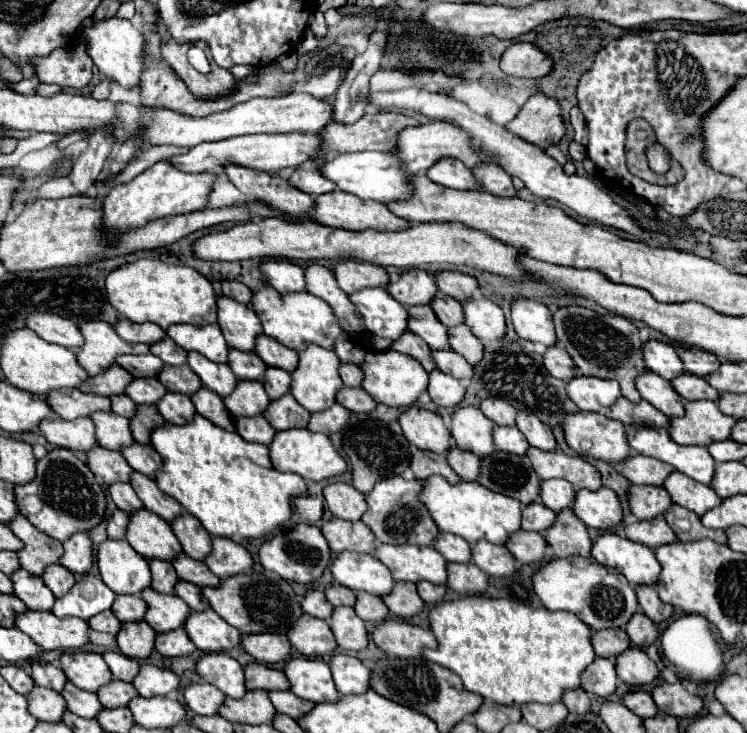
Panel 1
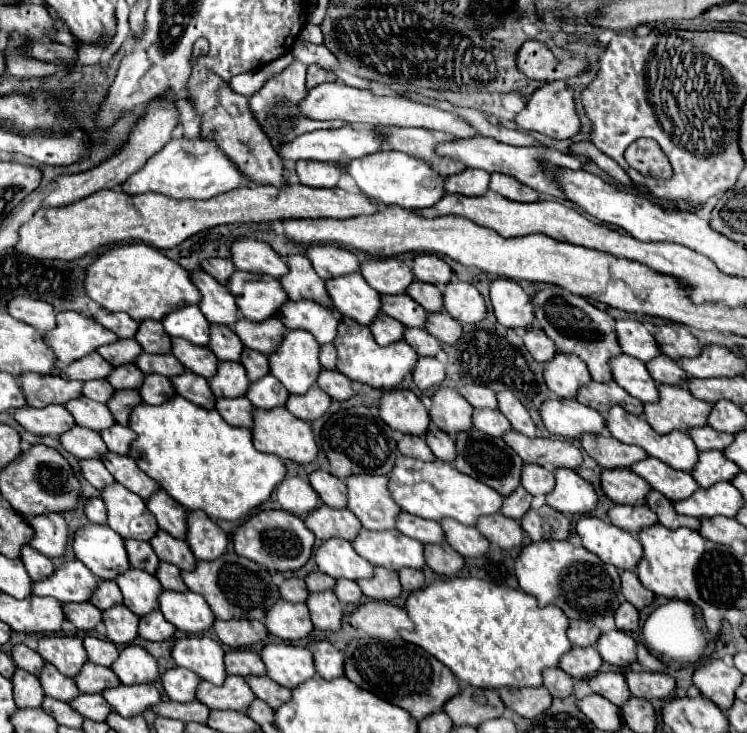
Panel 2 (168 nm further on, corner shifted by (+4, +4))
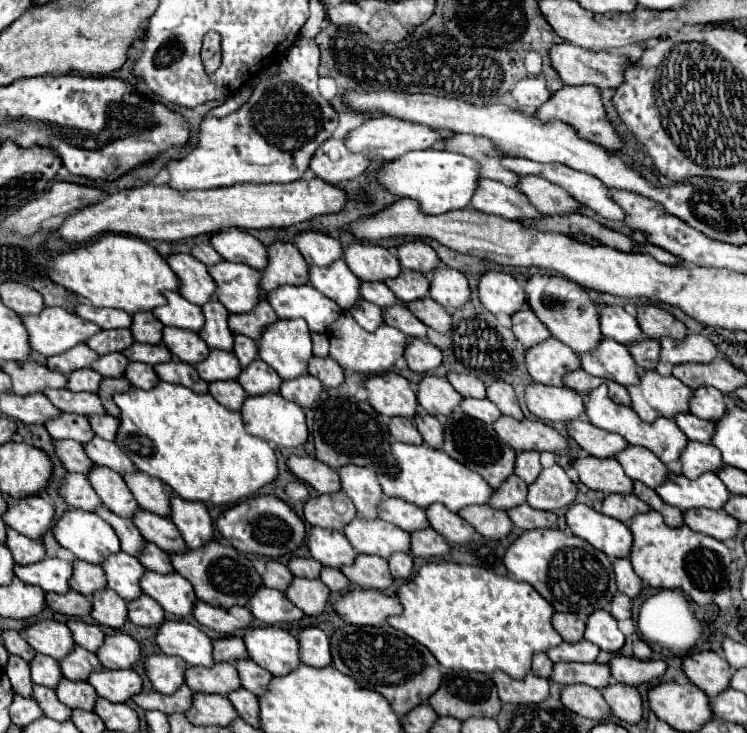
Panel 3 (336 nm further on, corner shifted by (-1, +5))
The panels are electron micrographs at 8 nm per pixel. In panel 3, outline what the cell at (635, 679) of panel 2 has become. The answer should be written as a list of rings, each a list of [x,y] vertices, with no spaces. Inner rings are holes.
[[[617,654],[609,660],[609,668],[611,668],[611,676],[617,682],[637,686],[641,682],[651,682],[659,678],[667,670],[667,664],[663,660],[637,660],[631,656]]]

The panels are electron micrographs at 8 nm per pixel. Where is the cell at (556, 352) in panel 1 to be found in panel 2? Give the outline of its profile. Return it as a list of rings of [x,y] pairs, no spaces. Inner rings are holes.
[[[532,325],[530,331],[524,333],[524,345],[526,349],[530,351],[530,355],[546,365],[554,355],[556,355],[556,347],[554,347],[554,341],[548,339],[548,335],[538,327],[538,325]]]

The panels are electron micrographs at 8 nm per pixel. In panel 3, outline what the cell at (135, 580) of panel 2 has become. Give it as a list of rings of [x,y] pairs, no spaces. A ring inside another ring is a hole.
[[[113,554],[113,558],[107,558],[103,562],[103,570],[107,576],[107,586],[115,590],[123,600],[135,600],[141,596],[139,578],[143,576],[145,568],[137,558],[131,558],[129,554]]]

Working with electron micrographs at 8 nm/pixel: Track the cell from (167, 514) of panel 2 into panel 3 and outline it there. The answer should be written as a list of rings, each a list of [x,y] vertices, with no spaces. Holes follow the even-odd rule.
[[[139,470],[123,474],[123,480],[127,482],[141,508],[159,516],[169,516],[169,498],[173,490],[165,482],[159,482],[159,478],[151,478],[149,474],[143,474]]]

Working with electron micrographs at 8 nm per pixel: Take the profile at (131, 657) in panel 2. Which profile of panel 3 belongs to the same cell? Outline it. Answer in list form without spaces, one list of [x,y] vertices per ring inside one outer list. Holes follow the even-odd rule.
[[[115,632],[105,634],[105,640],[101,648],[95,652],[95,656],[103,666],[119,670],[119,668],[131,668],[141,658],[141,650],[131,636],[127,636],[125,632]]]

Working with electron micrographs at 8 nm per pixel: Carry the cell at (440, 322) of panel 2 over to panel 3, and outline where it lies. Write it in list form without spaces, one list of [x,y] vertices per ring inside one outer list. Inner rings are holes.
[[[421,298],[421,300],[409,302],[407,308],[429,328],[433,328],[441,334],[451,330],[451,314],[447,310],[443,310],[443,306],[439,306],[437,302],[431,302],[431,298]]]

